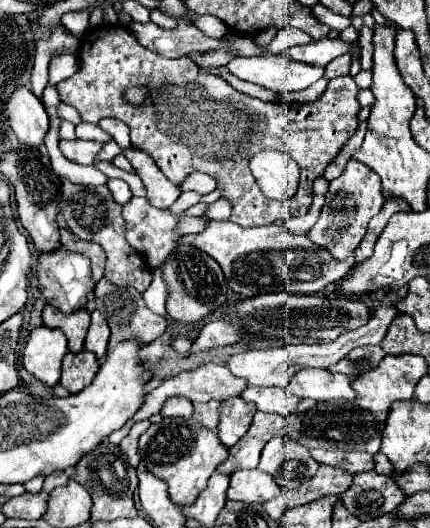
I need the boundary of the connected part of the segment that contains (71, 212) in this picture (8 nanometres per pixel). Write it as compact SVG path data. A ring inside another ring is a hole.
M64 181L64 189L62 189L62 215L68 223L68 227L72 229L72 233L84 241L94 241L98 243L104 251L106 251L106 271L104 277L108 281L112 281L114 285L120 287L134 287L140 293L144 293L152 281L152 273L148 263L144 261L144 257L132 249L124 237L126 233L126 225L122 219L122 205L118 205L108 187L84 187L84 185L72 185L70 181ZM66 195L66 199L64 199Z

